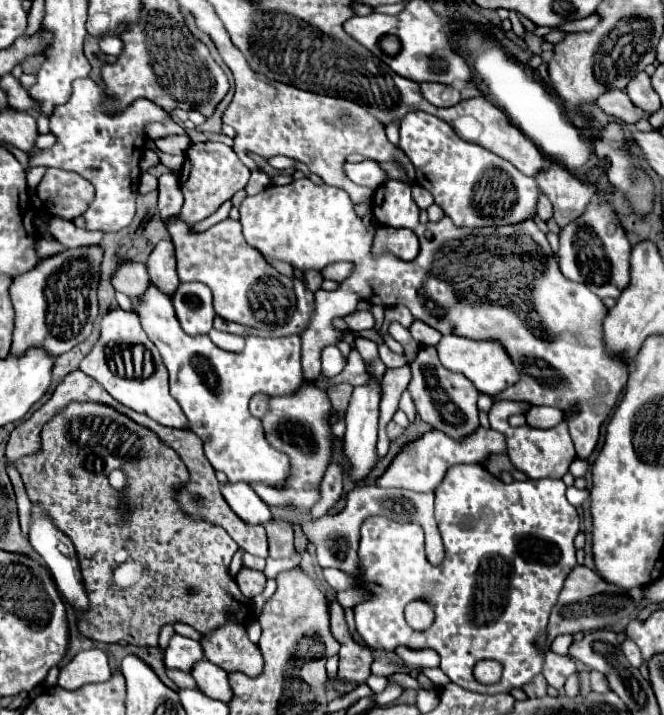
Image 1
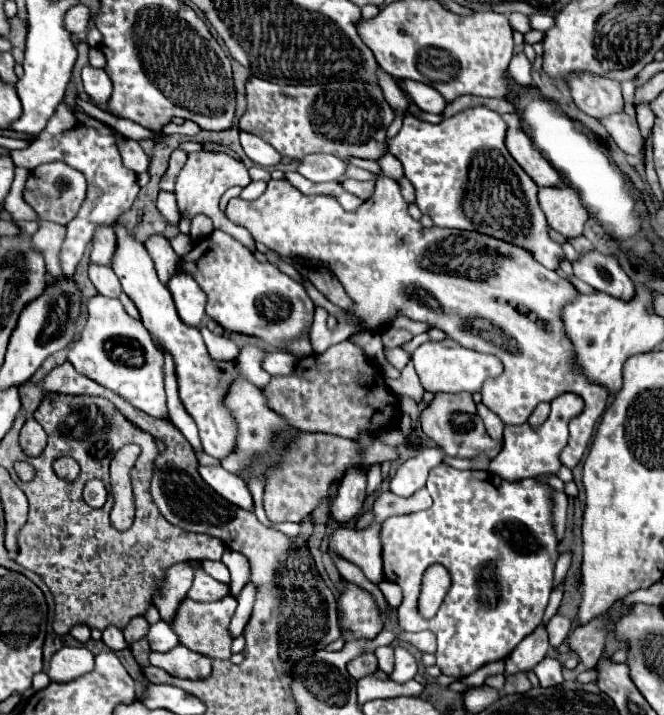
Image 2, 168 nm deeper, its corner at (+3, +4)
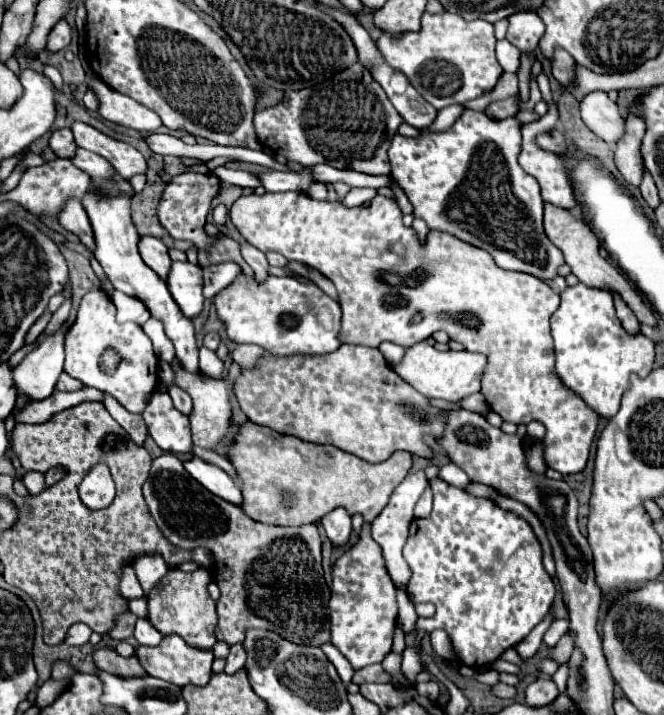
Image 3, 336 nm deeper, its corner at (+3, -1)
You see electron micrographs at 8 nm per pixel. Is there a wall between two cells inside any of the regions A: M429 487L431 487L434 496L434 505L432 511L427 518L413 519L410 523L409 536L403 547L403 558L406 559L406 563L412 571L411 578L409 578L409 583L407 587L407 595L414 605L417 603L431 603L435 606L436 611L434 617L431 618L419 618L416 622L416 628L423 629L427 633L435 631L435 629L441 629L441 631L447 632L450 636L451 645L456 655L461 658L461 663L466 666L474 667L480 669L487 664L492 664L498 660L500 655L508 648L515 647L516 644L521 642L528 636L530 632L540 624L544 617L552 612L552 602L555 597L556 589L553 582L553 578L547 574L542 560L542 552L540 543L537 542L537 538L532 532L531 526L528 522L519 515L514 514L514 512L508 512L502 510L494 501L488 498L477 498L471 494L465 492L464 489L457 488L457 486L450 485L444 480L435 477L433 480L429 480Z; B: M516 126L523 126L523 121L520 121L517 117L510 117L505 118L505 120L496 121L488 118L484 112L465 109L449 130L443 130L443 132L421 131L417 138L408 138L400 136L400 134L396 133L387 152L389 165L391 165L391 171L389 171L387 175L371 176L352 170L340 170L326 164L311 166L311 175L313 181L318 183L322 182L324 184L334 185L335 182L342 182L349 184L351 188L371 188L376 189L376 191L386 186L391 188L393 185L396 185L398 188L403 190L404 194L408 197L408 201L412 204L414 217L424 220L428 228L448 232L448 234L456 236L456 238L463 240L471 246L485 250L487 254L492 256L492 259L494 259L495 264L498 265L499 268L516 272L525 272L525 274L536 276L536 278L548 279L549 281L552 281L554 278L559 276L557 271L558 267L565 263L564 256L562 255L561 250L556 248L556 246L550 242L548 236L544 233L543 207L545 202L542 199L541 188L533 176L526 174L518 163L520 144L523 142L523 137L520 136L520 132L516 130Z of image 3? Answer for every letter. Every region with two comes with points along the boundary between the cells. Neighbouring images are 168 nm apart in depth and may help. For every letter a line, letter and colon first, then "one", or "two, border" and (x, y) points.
A: one
B: one

